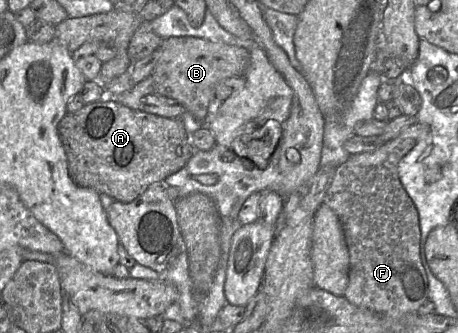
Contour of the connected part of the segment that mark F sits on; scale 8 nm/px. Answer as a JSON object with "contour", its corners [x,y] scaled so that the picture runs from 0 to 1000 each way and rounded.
{"contour":[[[908,369],[900,378],[884,384],[871,405],[845,423],[819,453],[764,465],[758,483],[753,483],[731,508],[725,544],[710,580],[705,613],[716,616],[738,649],[749,685],[753,724],[762,754],[762,847],[753,871],[751,892],[764,910],[782,922],[841,943],[889,943],[908,937],[908,931],[934,898],[934,841],[917,778],[915,751],[915,649],[902,604],[897,601],[871,541],[867,495],[876,474],[884,468],[897,447],[902,447],[919,417],[930,411],[937,396],[939,381],[934,375]]]}

